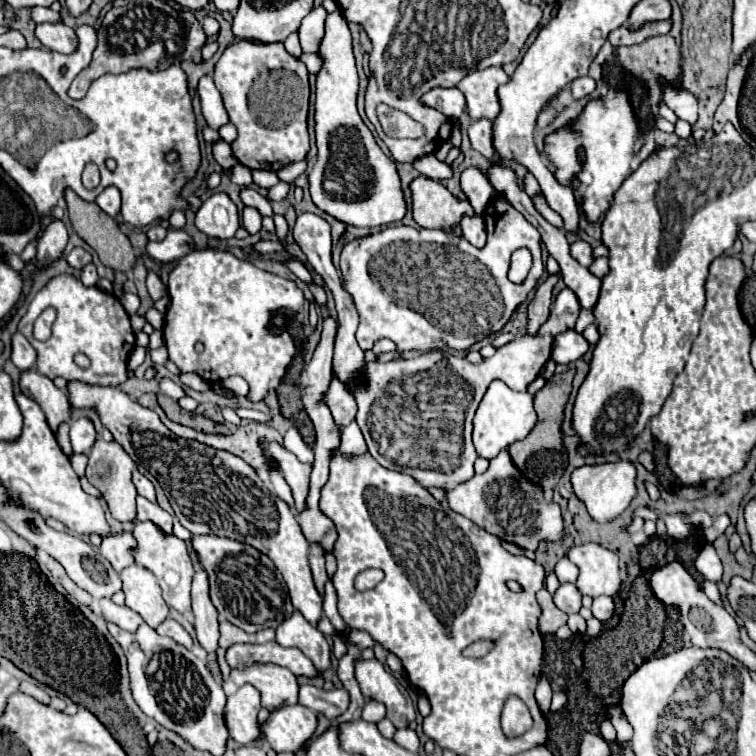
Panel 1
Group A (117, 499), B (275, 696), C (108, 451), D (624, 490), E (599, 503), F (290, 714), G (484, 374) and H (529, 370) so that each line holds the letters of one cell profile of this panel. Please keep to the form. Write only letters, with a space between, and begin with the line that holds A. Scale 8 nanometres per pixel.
A C
B
D E
F
G H

